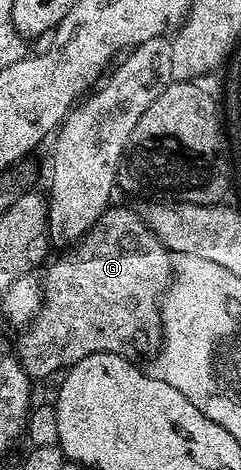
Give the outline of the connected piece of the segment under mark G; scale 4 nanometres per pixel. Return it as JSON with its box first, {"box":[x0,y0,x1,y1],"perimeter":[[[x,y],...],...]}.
{"box":[16,206,175,381],"perimeter":[[[116,206],[106,208],[105,213],[95,222],[93,229],[86,236],[81,237],[66,252],[69,253],[62,260],[55,261],[50,266],[49,273],[43,276],[43,299],[39,314],[32,324],[20,333],[21,341],[16,341],[17,356],[21,360],[23,370],[34,381],[37,381],[43,379],[44,376],[53,376],[57,371],[60,373],[62,370],[70,369],[91,354],[103,354],[106,352],[107,354],[115,354],[126,358],[137,356],[152,357],[157,349],[161,347],[161,302],[165,299],[165,293],[168,292],[170,284],[175,279],[175,260],[170,251],[161,244],[159,238],[145,223],[142,213],[140,211],[132,212],[129,208],[116,208]]]}

